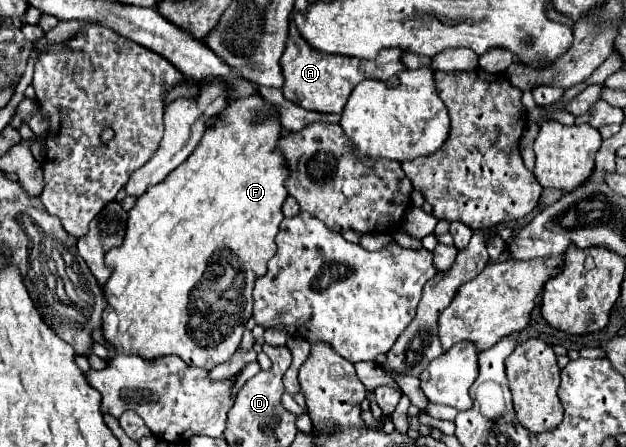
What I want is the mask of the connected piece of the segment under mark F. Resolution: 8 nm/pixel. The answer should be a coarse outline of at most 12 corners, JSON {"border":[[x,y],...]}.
{"border":[[231,102],[105,256],[119,354],[239,348],[289,166]]}

